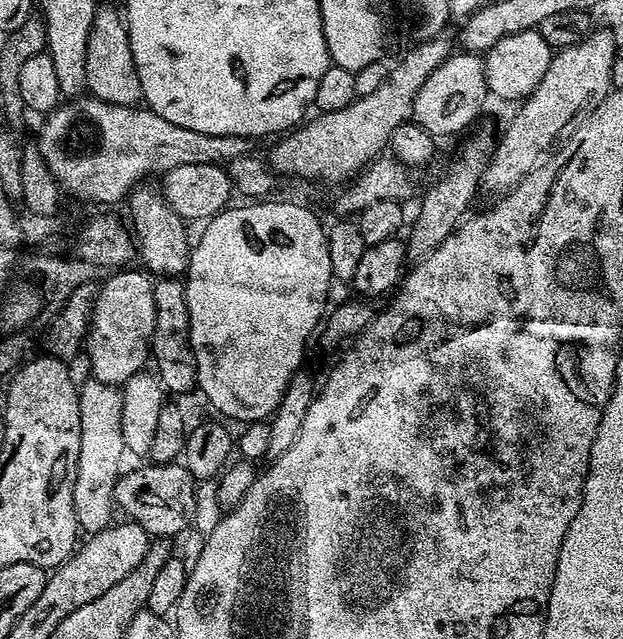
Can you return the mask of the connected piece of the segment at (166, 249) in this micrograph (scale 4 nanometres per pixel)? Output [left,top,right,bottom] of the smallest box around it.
[126,186,190,278]

